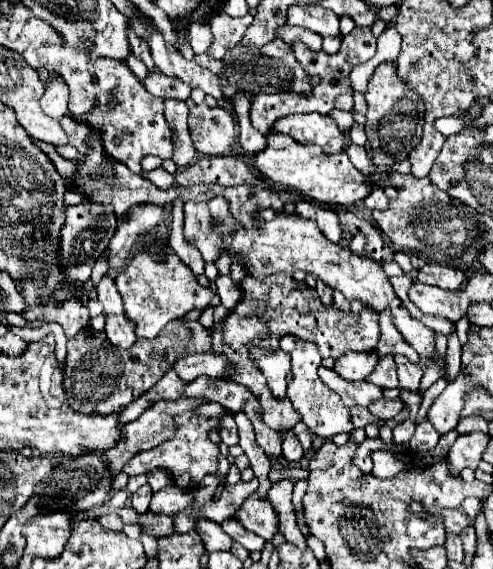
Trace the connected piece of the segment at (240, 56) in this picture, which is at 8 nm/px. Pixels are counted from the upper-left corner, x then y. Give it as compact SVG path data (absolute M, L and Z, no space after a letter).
M274 39L266 47L260 47L260 49L246 49L246 47L236 45L234 51L230 51L230 55L226 55L224 61L228 63L224 77L230 79L230 83L226 85L226 99L232 99L232 95L240 89L252 91L252 93L292 91L298 95L310 95L310 91L312 91L310 75L296 61L292 45L282 39Z

